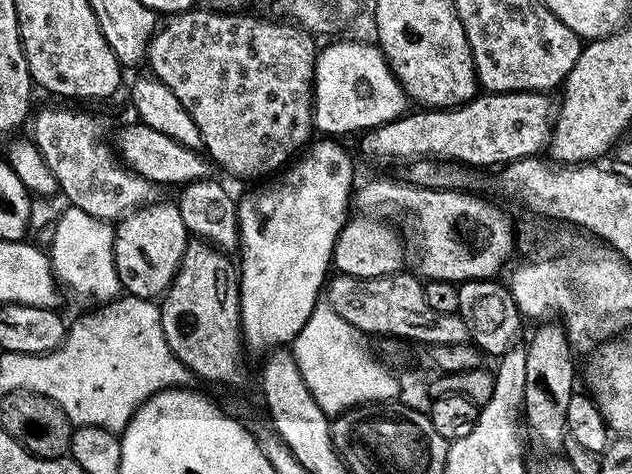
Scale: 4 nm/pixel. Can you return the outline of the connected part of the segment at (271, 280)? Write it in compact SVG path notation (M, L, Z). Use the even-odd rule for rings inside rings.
M313 141L303 151L304 158L297 157L279 177L272 180L277 182L269 181L264 184L269 186L264 186L261 190L252 190L249 194L239 195L236 221L238 255L240 254L240 262L238 258L240 325L243 341L247 345L249 342L252 346L280 348L291 343L312 315L312 310L321 297L322 287L329 277L332 249L336 247L336 238L350 214L354 160L336 143L339 141L320 141L324 142Z

